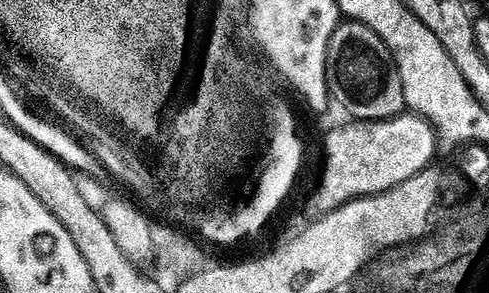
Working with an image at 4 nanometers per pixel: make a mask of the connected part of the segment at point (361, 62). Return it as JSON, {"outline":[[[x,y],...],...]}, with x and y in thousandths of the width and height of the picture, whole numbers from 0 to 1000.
{"outline":[[[708,65],[691,82],[671,147],[667,266],[675,276],[681,341],[693,345],[724,413],[800,413],[832,382],[826,297],[802,218],[798,167],[744,78]]]}

